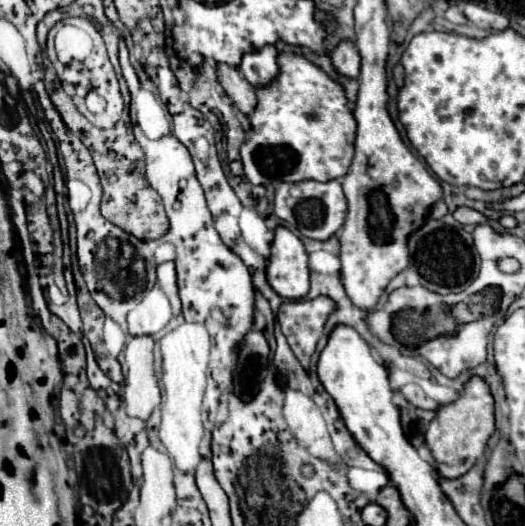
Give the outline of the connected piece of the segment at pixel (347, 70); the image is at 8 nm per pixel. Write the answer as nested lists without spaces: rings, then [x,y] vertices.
[[[343,41],[337,45],[337,49],[331,53],[331,61],[333,67],[339,75],[347,77],[347,79],[359,79],[359,53],[355,49],[353,43]]]

